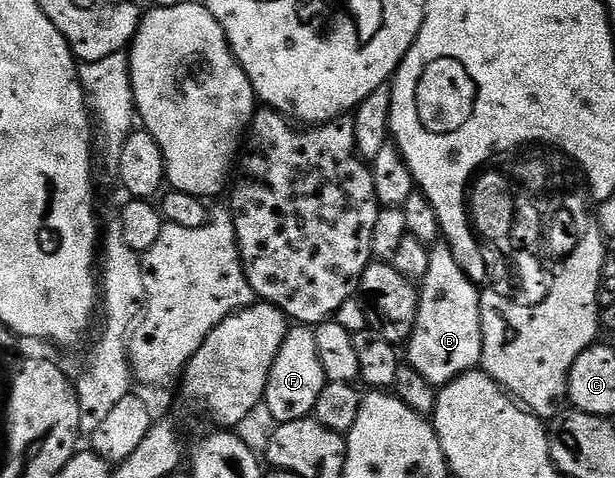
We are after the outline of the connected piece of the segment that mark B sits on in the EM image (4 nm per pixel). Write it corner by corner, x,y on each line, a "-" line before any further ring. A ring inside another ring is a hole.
444,244
430,249
427,276
419,283
417,319
407,349
408,365
413,366
435,387
442,387
468,370
481,366
481,290
465,275
455,256

